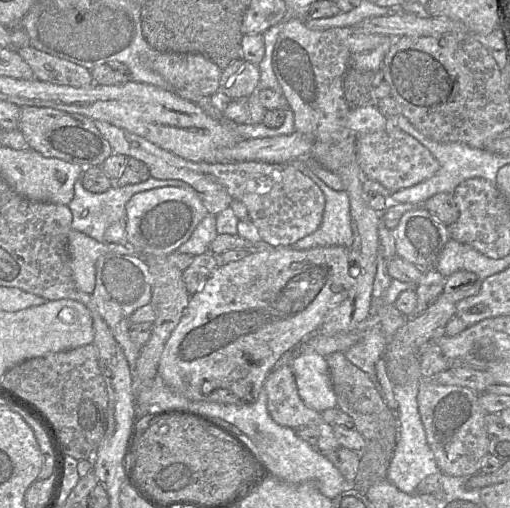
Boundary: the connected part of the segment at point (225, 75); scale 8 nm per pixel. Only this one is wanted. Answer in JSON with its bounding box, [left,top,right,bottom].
[218,58,259,100]

